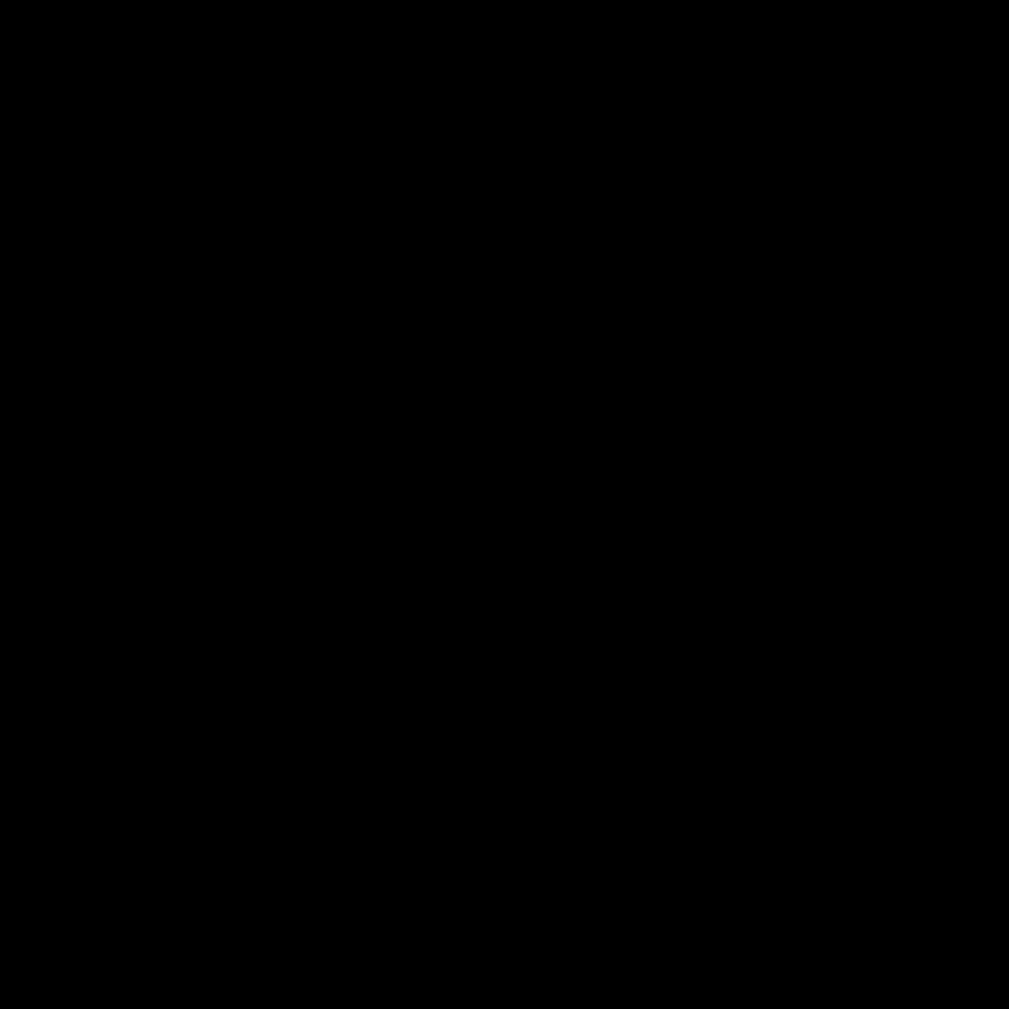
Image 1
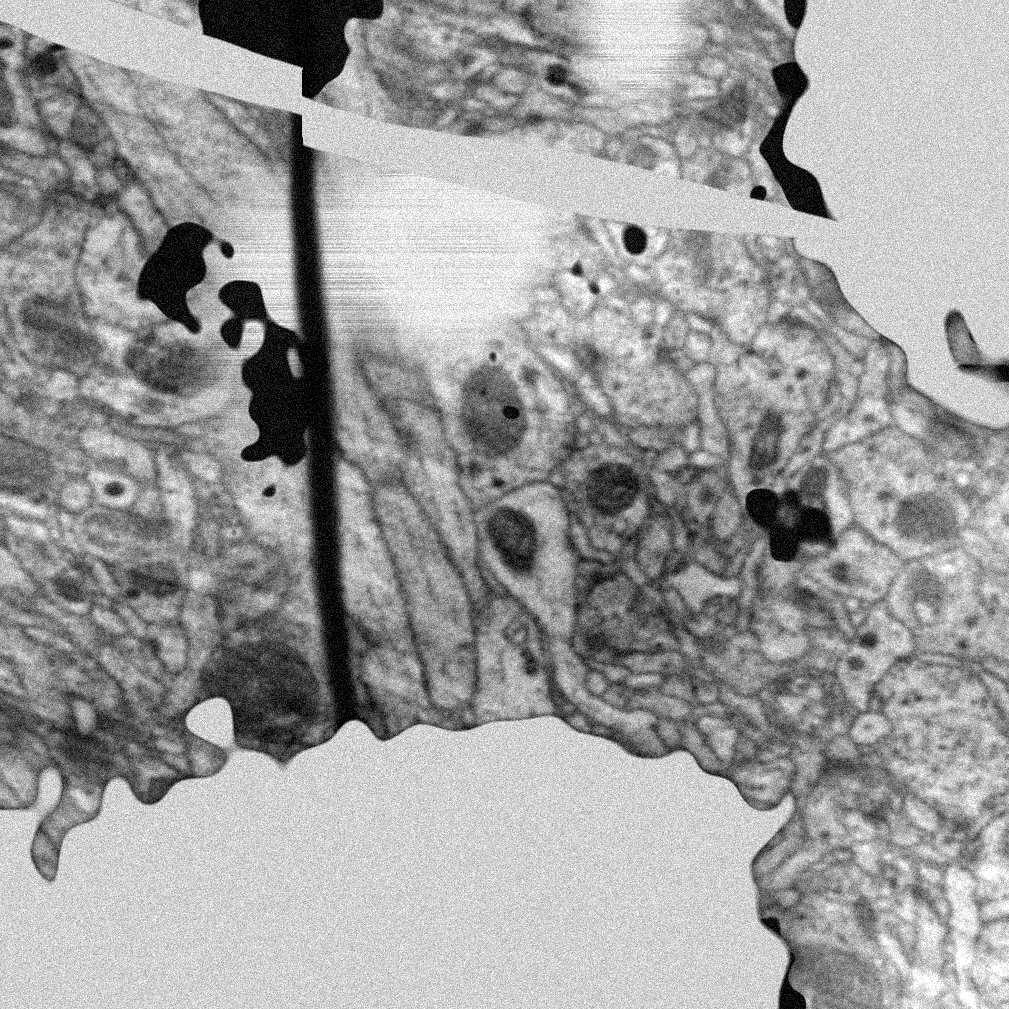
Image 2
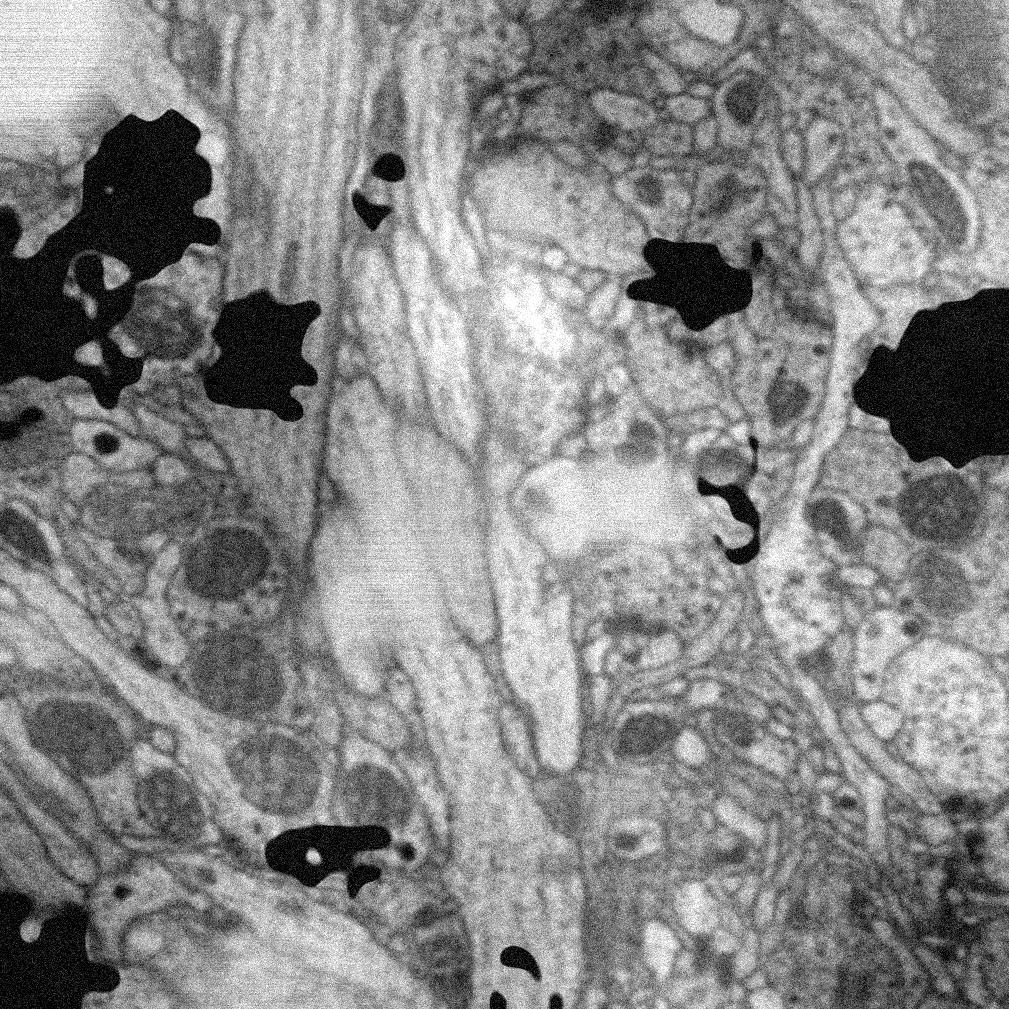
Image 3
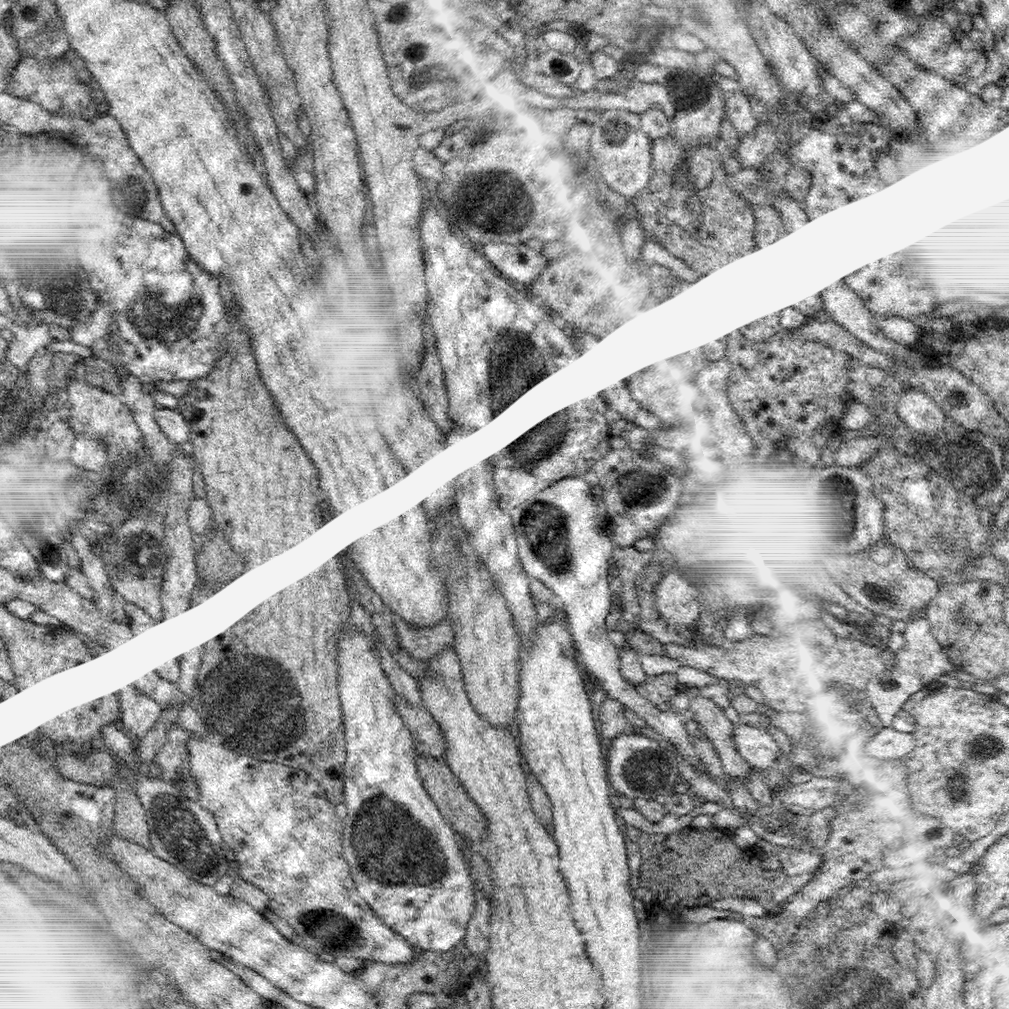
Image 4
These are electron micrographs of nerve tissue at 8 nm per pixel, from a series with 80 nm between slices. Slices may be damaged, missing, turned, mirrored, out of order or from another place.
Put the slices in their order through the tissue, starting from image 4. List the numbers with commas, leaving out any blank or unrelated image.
4, 2, 3

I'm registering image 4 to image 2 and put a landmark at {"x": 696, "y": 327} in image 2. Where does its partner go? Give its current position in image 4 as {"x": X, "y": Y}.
{"x": 686, "y": 275}

